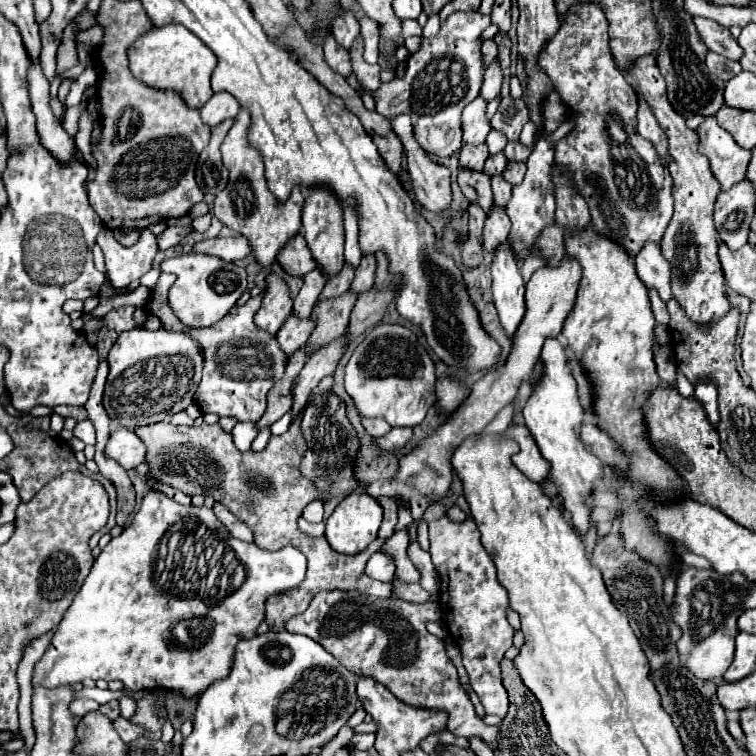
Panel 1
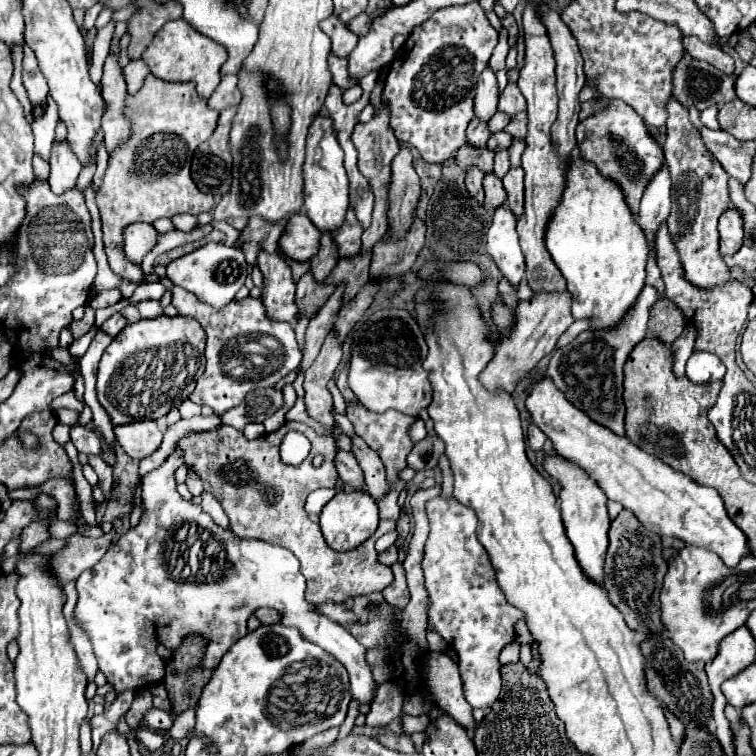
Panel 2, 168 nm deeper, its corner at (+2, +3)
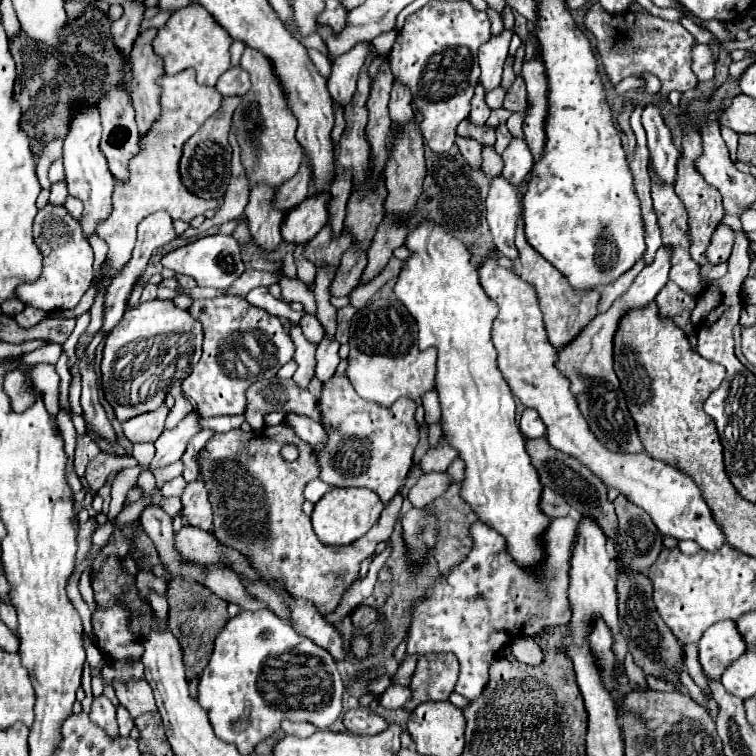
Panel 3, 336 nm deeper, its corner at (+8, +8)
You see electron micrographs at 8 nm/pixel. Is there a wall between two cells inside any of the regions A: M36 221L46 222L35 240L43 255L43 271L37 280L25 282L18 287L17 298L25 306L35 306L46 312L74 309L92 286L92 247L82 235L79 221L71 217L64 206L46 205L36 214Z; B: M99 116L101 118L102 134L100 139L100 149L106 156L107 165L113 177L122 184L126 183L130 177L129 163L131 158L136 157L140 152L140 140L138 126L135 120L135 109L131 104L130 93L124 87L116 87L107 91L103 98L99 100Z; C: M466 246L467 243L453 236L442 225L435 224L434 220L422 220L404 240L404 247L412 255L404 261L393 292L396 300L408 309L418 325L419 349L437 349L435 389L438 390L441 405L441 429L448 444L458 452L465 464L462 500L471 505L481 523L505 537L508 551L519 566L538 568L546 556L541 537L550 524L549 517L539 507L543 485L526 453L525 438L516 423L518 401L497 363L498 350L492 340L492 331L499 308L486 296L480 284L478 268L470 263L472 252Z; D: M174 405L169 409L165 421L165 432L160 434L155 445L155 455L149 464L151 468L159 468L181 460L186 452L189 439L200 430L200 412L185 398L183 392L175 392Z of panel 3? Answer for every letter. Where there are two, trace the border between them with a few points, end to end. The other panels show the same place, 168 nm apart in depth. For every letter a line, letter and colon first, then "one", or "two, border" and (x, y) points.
A: one
B: one
C: one
D: two, border (193, 410), (190, 410), (174, 426), (165, 430)

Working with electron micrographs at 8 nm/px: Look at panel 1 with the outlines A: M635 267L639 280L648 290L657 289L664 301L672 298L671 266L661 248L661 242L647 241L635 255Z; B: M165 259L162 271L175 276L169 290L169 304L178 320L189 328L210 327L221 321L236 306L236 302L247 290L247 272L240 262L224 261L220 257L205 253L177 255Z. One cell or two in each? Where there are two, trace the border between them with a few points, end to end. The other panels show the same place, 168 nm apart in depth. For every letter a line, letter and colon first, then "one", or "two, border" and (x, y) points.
A: one
B: one

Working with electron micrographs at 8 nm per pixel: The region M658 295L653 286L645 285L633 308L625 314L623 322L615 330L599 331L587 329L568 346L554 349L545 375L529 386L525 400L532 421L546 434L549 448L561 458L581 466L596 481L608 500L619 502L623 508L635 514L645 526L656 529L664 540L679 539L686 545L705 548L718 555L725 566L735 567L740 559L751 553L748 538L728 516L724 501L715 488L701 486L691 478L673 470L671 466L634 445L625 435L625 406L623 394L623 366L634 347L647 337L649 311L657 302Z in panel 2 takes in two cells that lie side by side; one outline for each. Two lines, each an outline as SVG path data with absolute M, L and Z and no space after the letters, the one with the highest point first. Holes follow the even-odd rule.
M645 285L633 308L625 314L623 322L615 330L599 331L587 329L568 346L554 349L548 370L554 384L570 404L584 412L594 422L606 426L612 433L625 435L625 406L623 394L623 366L634 347L647 337L649 311L657 302L658 295L653 286Z
M542 375L539 380L531 383L525 405L532 415L533 423L546 434L549 448L554 449L561 458L571 460L575 465L584 468L586 473L596 481L597 486L600 486L608 500L619 502L624 509L635 514L641 524L656 529L664 540L679 539L686 545L705 548L718 555L724 565L728 567L737 566L740 559L751 553L746 534L732 522L726 512L724 501L715 488L696 484L683 472L673 470L671 466L661 462L653 454L648 454L642 448L634 445L626 435L612 433L612 430L606 426L594 422L584 412L568 402L549 375Z

